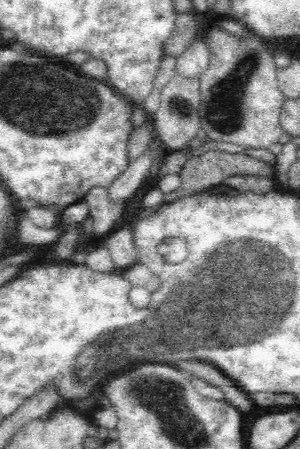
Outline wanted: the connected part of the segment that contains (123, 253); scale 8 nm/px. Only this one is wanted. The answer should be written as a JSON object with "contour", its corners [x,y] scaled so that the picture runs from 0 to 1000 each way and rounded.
{"contour":[[[417,506],[337,532],[333,543],[357,552],[393,604],[460,584],[460,557],[450,550],[440,508]]]}

